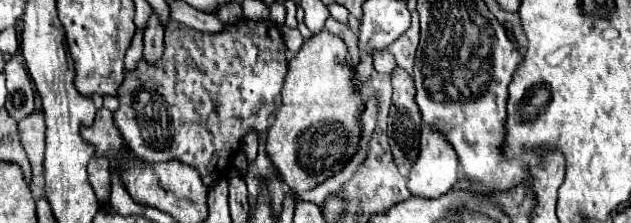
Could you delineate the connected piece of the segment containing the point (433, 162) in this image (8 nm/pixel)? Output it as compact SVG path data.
M423 125L419 155L411 167L407 189L413 197L435 199L453 189L459 179L459 163L453 149L437 131Z

